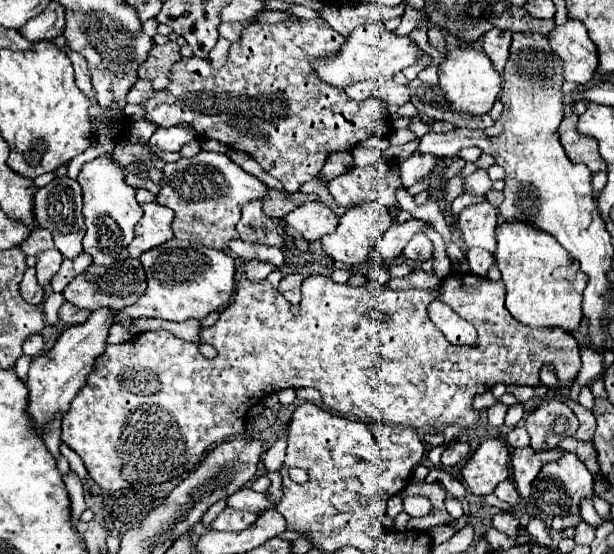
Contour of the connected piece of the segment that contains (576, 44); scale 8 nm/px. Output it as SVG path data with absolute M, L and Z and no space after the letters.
M568 19L564 25L556 25L548 35L548 43L562 59L566 81L584 85L594 77L598 67L598 51L580 21Z

